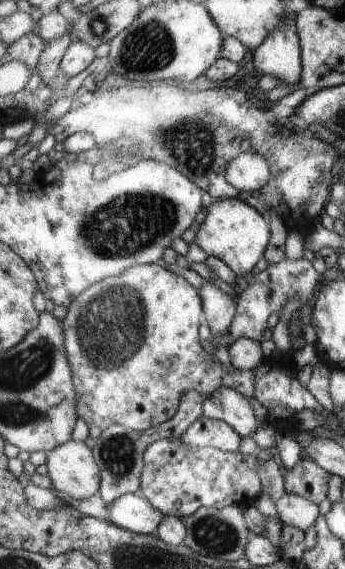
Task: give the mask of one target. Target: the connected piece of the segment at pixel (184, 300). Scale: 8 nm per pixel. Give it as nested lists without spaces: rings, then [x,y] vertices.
[[[154,263],[149,265],[134,265],[132,268],[125,270],[122,274],[104,278],[84,290],[78,298],[67,308],[67,314],[62,320],[62,328],[64,328],[66,354],[69,355],[70,364],[73,366],[74,371],[74,386],[77,386],[77,401],[78,401],[78,418],[80,418],[88,428],[98,426],[102,431],[106,430],[112,424],[120,424],[130,430],[146,432],[148,428],[154,428],[158,424],[162,424],[170,420],[182,402],[182,394],[188,390],[196,390],[198,394],[204,396],[204,400],[212,398],[218,390],[222,388],[231,388],[237,390],[240,394],[252,398],[255,396],[256,385],[258,384],[258,374],[255,371],[243,371],[233,369],[231,371],[224,370],[218,360],[208,364],[204,360],[205,343],[201,343],[198,328],[202,326],[202,322],[207,322],[205,307],[203,306],[203,298],[201,291],[196,290],[184,276]]]

